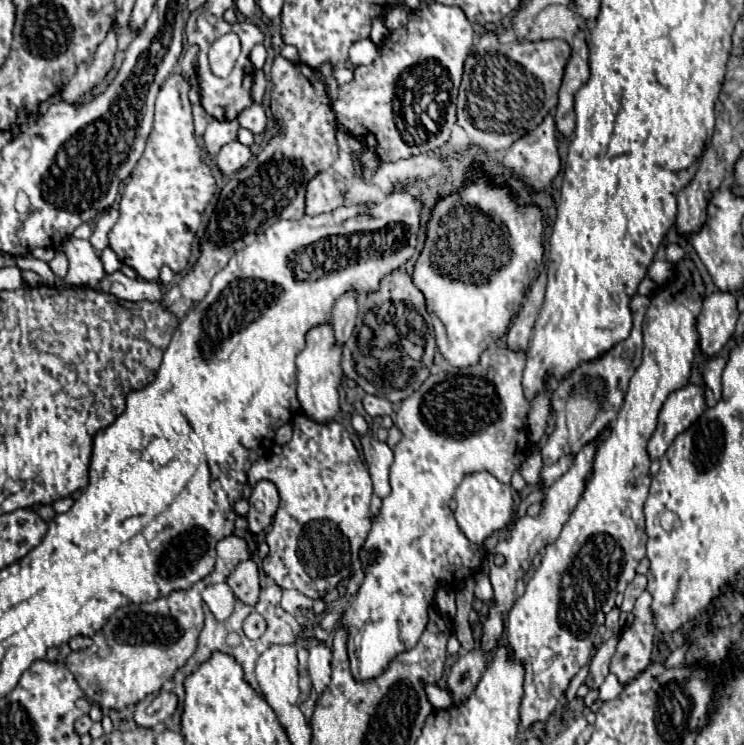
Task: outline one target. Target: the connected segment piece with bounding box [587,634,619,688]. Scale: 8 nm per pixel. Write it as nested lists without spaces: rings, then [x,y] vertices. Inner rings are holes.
[[[613,634],[607,642],[603,642],[599,646],[595,658],[591,660],[591,670],[589,670],[589,676],[587,676],[587,686],[589,688],[599,688],[603,684],[605,676],[609,674],[609,662],[611,662],[611,656],[615,654],[617,640],[619,640],[619,636]]]

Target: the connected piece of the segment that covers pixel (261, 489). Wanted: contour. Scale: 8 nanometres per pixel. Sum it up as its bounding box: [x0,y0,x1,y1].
[247,480,279,534]

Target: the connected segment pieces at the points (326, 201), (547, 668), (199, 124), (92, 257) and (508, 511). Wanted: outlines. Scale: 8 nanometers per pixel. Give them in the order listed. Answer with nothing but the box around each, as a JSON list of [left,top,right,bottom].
[[305,172,343,216],[507,258,705,728],[193,102,209,138],[57,237,105,288],[455,472,513,544]]

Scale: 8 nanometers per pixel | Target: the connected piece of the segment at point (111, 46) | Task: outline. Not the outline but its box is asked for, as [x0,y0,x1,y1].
[61,28,117,104]

